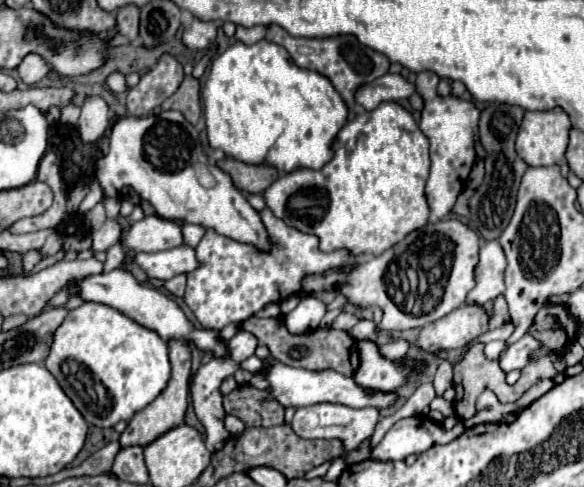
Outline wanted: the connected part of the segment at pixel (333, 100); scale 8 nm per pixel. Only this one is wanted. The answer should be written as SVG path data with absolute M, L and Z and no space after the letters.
M260 40L252 46L244 42L234 42L226 52L216 56L210 66L208 86L202 88L204 118L208 128L208 142L212 148L224 150L226 156L232 156L240 162L268 162L278 170L296 170L296 166L318 170L332 158L332 138L336 130L344 126L348 118L348 108L332 86L332 82L314 70L298 68L290 62L288 52L272 42Z

